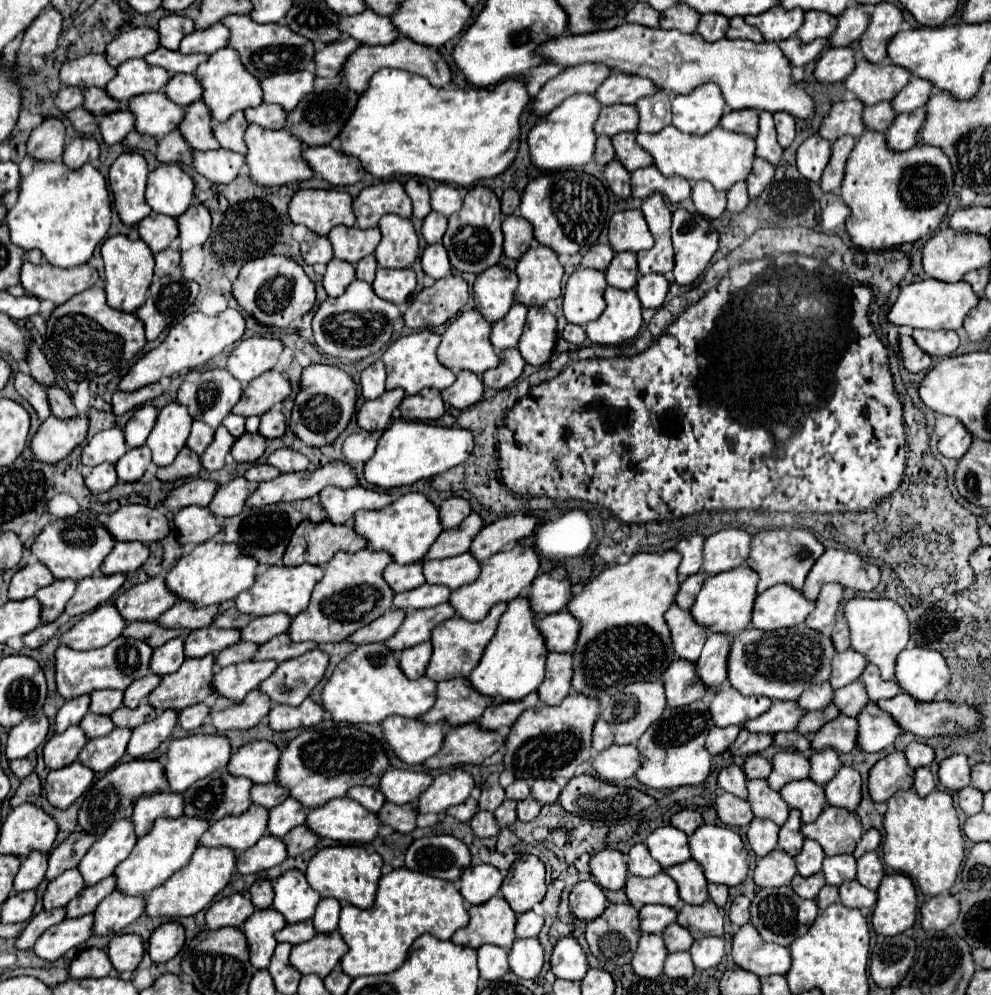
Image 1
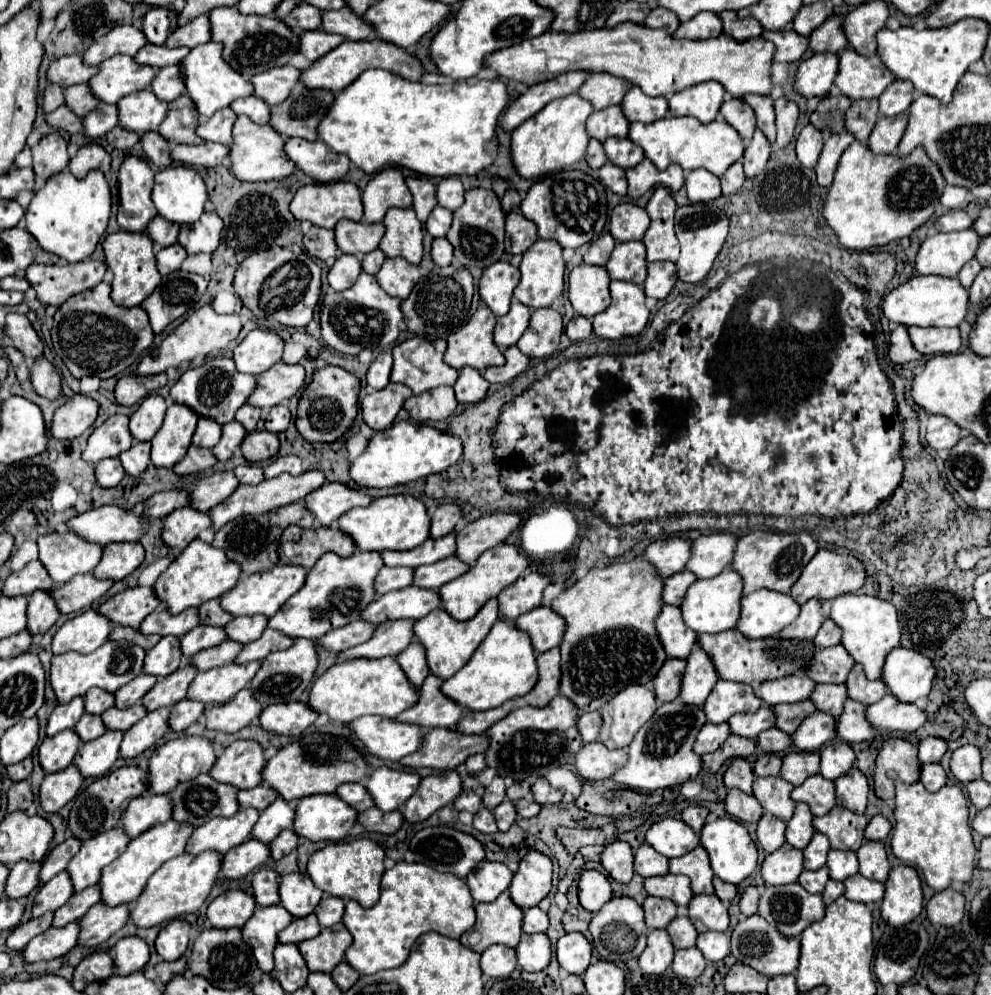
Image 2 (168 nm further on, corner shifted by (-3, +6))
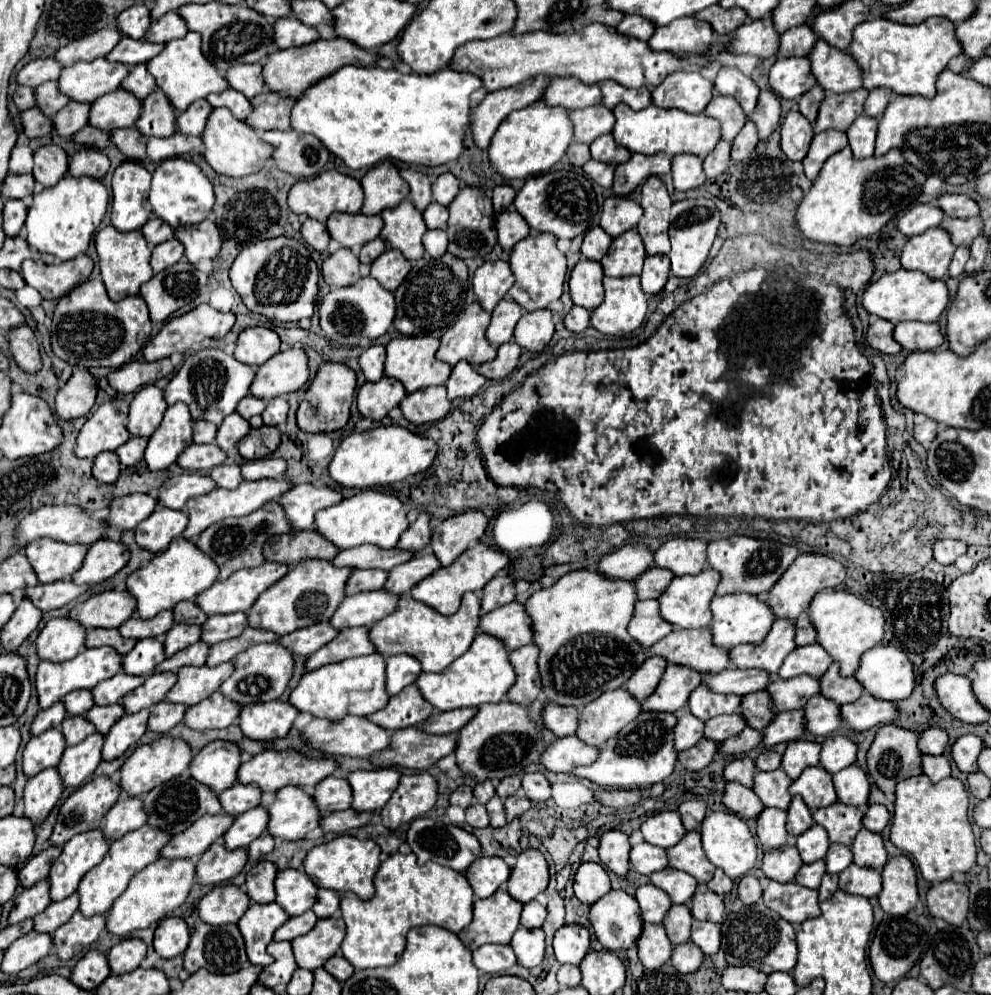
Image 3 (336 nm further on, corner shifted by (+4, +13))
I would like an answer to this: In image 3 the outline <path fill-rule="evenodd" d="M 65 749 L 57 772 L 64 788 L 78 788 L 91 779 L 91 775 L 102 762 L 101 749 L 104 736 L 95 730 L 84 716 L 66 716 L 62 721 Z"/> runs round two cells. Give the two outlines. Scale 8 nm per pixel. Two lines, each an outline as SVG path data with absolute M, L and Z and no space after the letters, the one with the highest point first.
M66 716L62 721L62 733L67 746L77 745L96 733L95 726L84 716Z
M96 732L77 745L67 746L57 765L64 788L76 789L91 779L91 775L102 762L103 743L104 736Z

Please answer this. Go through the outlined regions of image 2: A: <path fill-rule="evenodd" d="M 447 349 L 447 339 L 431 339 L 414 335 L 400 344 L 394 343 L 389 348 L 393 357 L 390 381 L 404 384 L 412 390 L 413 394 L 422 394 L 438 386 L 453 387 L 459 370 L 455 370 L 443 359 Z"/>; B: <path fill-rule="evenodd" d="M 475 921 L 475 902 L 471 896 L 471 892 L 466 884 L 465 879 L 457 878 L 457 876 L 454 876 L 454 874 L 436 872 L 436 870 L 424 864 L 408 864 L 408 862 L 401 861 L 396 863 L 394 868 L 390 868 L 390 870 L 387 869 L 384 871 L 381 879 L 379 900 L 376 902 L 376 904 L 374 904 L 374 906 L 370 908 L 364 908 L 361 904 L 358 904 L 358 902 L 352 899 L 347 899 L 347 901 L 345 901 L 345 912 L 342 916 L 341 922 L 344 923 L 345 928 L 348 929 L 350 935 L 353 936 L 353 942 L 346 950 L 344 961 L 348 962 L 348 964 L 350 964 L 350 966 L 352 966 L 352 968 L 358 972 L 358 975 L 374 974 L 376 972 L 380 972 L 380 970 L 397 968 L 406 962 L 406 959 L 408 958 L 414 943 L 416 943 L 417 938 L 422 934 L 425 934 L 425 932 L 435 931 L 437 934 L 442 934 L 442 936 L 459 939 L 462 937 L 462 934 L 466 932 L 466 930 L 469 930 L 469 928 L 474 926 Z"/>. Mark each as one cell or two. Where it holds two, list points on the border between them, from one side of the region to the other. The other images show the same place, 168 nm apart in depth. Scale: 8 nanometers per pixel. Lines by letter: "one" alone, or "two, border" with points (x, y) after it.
A: one
B: one

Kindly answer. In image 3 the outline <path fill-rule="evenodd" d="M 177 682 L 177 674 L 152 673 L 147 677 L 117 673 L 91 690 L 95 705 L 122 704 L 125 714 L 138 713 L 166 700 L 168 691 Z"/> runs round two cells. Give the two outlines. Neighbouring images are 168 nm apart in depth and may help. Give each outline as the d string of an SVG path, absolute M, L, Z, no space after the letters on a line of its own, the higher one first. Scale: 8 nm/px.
M117 673L113 678L106 679L97 684L91 690L95 705L107 706L120 704L124 695L143 685L146 681L144 676L128 675L128 673Z
M164 672L148 675L143 685L124 695L121 704L125 714L138 713L166 700L166 695L175 682L177 682L176 673Z

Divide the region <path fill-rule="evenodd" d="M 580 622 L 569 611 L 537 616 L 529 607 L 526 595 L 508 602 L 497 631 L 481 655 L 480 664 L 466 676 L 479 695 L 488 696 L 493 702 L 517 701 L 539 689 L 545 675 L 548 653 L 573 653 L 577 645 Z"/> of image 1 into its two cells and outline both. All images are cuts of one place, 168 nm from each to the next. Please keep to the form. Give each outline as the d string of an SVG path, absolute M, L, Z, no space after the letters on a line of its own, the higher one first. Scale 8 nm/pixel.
M525 594L508 602L495 635L481 655L480 664L466 676L467 684L479 695L488 696L493 702L509 702L521 700L539 689L545 675L548 651L541 632L534 624L536 617Z
M564 609L561 612L537 616L534 624L543 636L548 653L573 653L580 632L580 622L569 611Z

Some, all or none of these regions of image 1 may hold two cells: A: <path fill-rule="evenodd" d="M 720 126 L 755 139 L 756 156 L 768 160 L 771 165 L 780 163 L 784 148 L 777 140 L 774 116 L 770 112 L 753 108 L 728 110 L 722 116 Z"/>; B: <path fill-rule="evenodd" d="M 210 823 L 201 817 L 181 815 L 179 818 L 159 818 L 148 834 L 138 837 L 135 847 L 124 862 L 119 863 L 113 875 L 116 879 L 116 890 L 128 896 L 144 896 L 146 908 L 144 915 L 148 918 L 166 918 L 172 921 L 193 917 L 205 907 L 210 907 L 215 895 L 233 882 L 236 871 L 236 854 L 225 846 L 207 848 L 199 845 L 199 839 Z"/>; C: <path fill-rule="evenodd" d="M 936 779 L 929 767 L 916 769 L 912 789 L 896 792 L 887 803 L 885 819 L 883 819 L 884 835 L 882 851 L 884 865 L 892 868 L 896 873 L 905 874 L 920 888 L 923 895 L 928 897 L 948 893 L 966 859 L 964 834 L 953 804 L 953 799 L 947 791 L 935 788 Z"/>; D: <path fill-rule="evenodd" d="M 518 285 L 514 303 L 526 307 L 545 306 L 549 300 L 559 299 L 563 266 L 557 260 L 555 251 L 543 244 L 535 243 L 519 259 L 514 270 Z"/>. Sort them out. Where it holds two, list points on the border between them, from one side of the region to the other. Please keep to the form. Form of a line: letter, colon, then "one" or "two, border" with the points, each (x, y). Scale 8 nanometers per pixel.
A: two, border (759, 111), (757, 125), (755, 138)
B: two, border (198, 844), (183, 867), (177, 869), (144, 897)
C: two, border (934, 788), (925, 797), (921, 797), (912, 789)
D: one

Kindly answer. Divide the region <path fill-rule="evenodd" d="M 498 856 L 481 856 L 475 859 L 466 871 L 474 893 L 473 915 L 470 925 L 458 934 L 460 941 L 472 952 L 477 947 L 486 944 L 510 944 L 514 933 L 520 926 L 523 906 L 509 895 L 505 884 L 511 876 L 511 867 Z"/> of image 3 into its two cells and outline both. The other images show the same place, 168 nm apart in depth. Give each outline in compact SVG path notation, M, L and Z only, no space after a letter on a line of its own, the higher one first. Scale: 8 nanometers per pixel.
M481 856L464 871L475 899L487 899L498 889L505 887L512 869L503 860L498 856Z
M505 887L487 899L476 898L470 925L458 934L472 952L486 944L510 944L520 926L523 906L509 895Z

